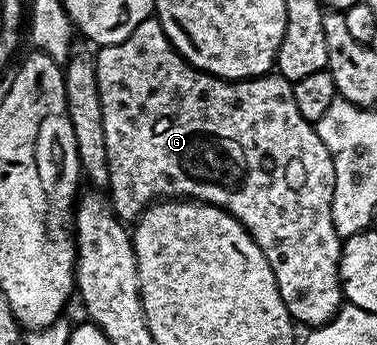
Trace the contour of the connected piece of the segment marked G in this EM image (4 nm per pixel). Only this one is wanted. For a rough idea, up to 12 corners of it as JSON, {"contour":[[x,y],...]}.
{"contour":[[158,19],[94,53],[111,209],[225,209],[292,321],[343,307],[333,158],[293,83]]}

